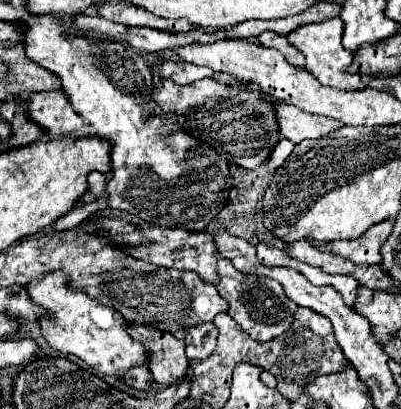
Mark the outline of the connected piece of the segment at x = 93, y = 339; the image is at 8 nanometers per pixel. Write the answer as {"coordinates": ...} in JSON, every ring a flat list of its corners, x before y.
{"coordinates":[[54,272,42,280,28,284,30,298,50,314,50,320,40,320,42,336,46,338,46,342,54,350,62,354,74,354,94,370,114,378,124,378,124,374,128,374,128,370,132,370,134,366,148,366,150,356,140,346,140,342,130,338,128,320,120,318,116,310,90,300,82,290,68,290,64,282,66,276]]}

